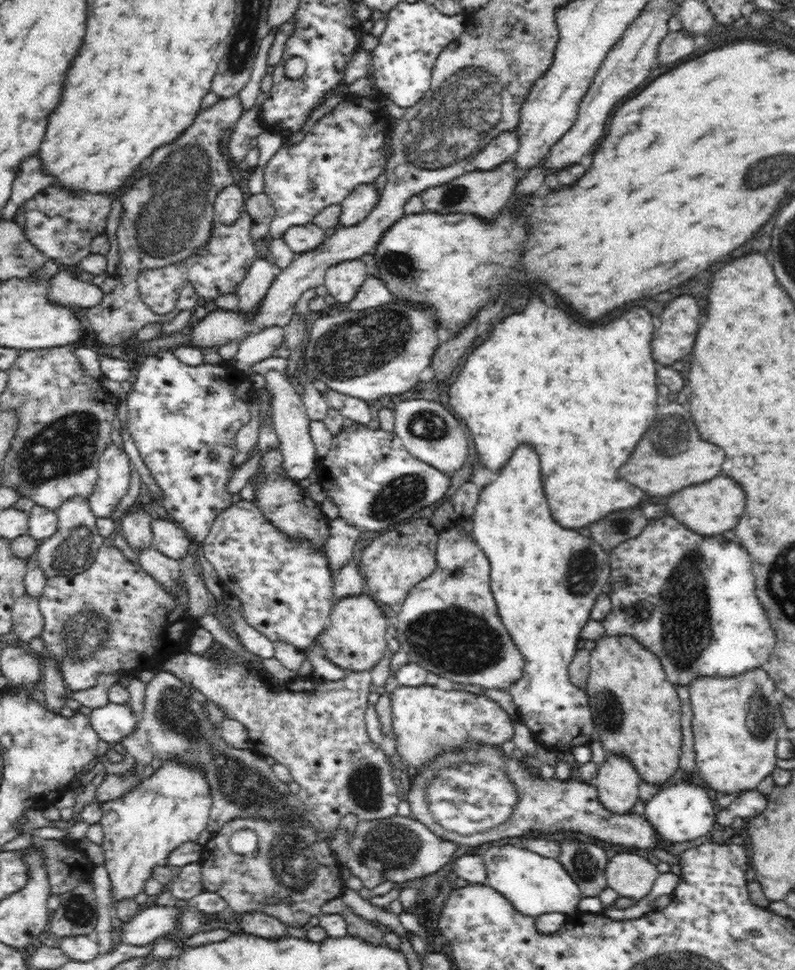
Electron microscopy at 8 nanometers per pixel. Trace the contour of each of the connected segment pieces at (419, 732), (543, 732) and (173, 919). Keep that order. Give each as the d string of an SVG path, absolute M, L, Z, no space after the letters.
M400 685L390 693L390 702L395 749L406 770L421 768L438 754L457 752L472 744L501 748L502 743L514 736L513 723L508 713L485 695L455 689L448 691L430 685Z
M520 446L512 458L504 464L504 468L500 468L498 471L498 478L486 485L479 494L478 502L473 516L473 539L476 540L481 551L488 557L491 572L490 572L490 586L492 586L492 594L496 600L498 606L498 614L502 618L502 624L509 632L513 643L520 651L520 654L524 659L523 675L514 683L511 684L506 692L512 696L514 706L519 712L520 720L531 729L532 736L539 744L548 745L550 749L557 752L567 751L574 748L574 746L584 746L591 741L591 737L595 735L595 726L592 718L592 711L588 702L587 692L577 687L570 680L569 664L572 662L574 656L578 650L578 642L580 642L580 632L584 628L584 625L590 620L590 613L594 603L598 596L602 595L602 588L604 584L609 582L612 568L610 566L609 552L604 550L593 538L586 537L576 530L566 530L566 528L560 528L552 516L550 516L550 510L548 510L548 502L544 500L544 490L542 490L542 480L540 480L540 462L536 458L536 452L532 452L530 446Z
M173 903L165 906L144 906L115 936L121 935L121 942L144 946L177 928L181 908Z

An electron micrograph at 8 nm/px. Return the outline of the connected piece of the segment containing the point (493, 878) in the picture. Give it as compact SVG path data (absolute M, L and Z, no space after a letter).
M515 840L505 846L491 847L480 854L487 872L488 886L507 898L518 913L528 917L542 914L563 913L568 916L578 911L583 894L558 858L548 858L514 846Z

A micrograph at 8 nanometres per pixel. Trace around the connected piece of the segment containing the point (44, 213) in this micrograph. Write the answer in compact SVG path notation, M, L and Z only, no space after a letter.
M50 186L24 204L23 231L28 240L48 259L68 266L78 265L82 258L92 252L92 239L105 233L113 199L88 194L89 192L70 192L67 188Z

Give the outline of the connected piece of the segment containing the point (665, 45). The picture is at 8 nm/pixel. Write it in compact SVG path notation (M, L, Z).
M682 30L668 32L658 47L656 65L668 66L688 57L698 47L696 37L686 34Z

